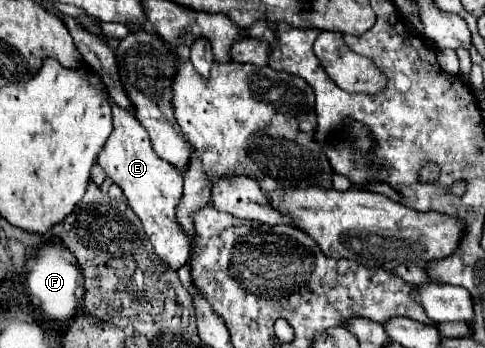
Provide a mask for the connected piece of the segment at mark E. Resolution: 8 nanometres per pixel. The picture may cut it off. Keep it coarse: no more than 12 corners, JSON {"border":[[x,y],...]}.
{"border":[[113,103],[97,163],[123,189],[155,253],[187,263],[183,175]]}

